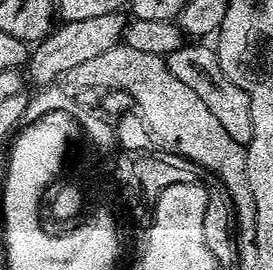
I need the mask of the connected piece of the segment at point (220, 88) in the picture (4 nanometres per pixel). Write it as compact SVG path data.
M190 42L171 52L166 57L170 74L174 74L174 78L178 78L178 82L186 82L186 86L190 86L190 90L194 90L194 94L198 94L198 98L202 98L202 102L206 102L207 108L213 112L214 118L218 118L218 123L225 128L226 134L230 134L230 138L234 138L234 142L246 146L252 141L254 134L250 98L246 94L246 90L234 86L234 82L230 82L230 78L226 78L215 51L211 47L203 48L200 44L203 43Z

